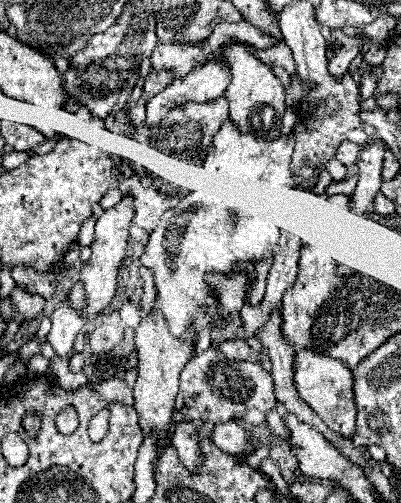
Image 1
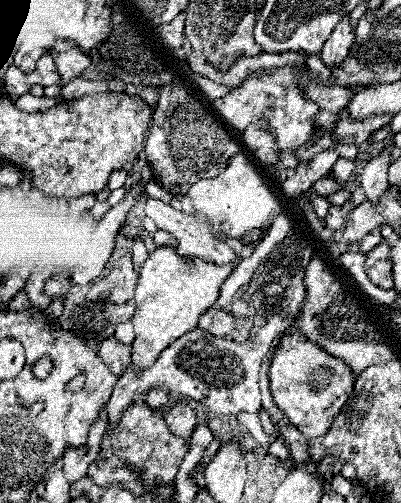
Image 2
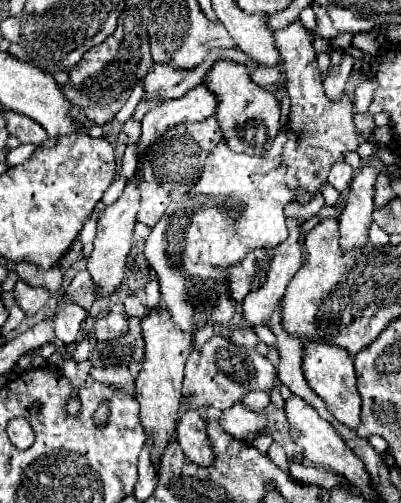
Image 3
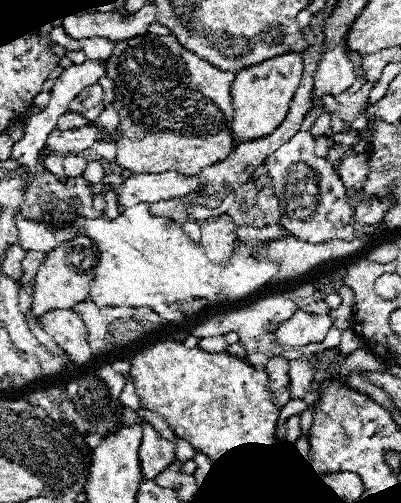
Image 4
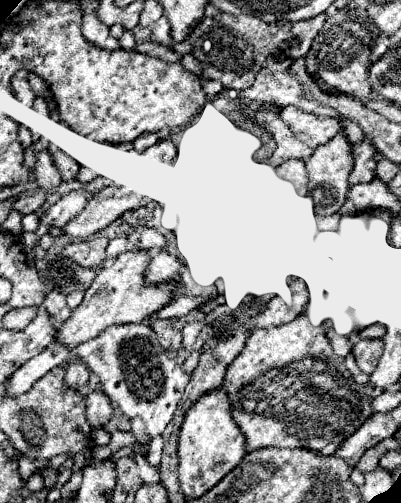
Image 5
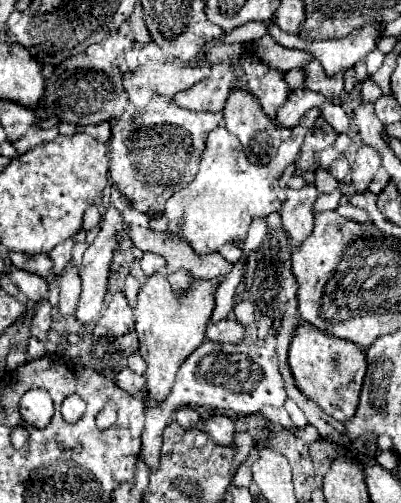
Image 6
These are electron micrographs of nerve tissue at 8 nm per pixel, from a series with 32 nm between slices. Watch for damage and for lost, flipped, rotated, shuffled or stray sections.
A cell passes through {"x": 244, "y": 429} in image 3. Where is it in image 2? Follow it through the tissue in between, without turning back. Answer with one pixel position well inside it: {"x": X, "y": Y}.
{"x": 181, "y": 420}

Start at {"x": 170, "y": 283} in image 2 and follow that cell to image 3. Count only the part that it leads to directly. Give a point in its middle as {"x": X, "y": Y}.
{"x": 158, "y": 387}

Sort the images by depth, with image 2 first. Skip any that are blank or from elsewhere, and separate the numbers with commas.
2, 6, 5, 4, 1, 3

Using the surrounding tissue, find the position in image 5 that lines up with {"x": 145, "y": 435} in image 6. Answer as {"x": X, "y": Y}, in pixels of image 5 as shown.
{"x": 34, "y": 359}

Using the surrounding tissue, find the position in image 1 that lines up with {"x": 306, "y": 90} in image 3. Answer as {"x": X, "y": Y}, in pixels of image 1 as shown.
{"x": 312, "y": 73}

